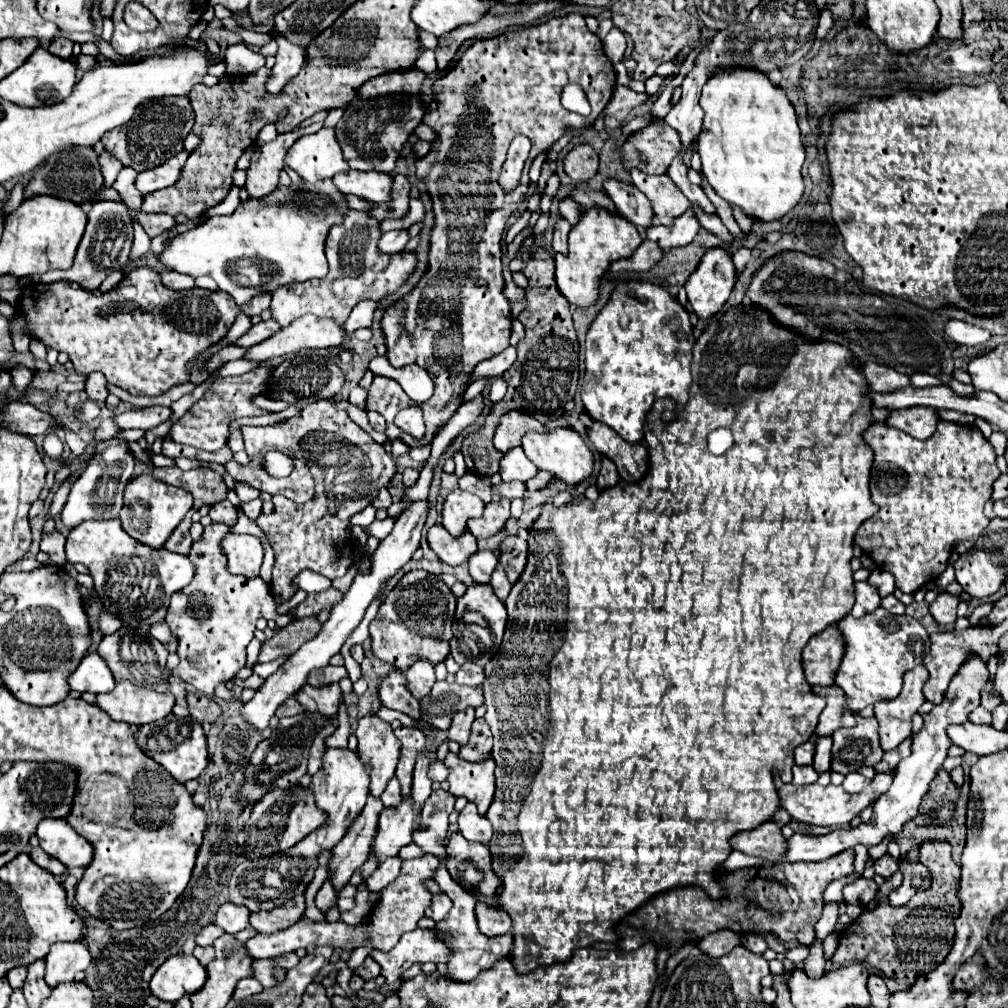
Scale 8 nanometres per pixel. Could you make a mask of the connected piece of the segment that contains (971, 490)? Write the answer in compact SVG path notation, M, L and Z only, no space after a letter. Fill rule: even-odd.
M944 420L938 422L938 430L932 434L932 438L924 442L888 426L886 422L874 422L870 428L864 430L864 442L874 452L870 494L872 502L880 510L856 530L854 542L876 562L878 568L894 574L898 590L902 590L904 594L914 594L918 588L934 582L946 570L956 542L976 542L986 530L990 520L984 516L982 510L992 496L994 480L1000 476L996 454L978 428Z

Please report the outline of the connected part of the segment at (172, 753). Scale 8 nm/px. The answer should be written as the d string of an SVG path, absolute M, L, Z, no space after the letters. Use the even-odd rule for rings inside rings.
M170 714L156 724L140 726L136 732L136 740L138 740L138 746L150 758L154 758L158 764L162 764L180 784L198 778L204 772L204 768L210 764L206 732L204 732L202 724L198 724L192 718L178 718L178 716Z

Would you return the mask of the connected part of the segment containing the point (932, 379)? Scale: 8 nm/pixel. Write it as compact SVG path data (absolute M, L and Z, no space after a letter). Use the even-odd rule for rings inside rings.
M912 374L910 380L912 380L912 386L938 386L938 384L942 384L938 376L930 376L930 374Z

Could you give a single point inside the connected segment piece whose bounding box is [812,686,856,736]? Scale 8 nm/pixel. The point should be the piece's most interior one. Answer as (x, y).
(836, 714)

